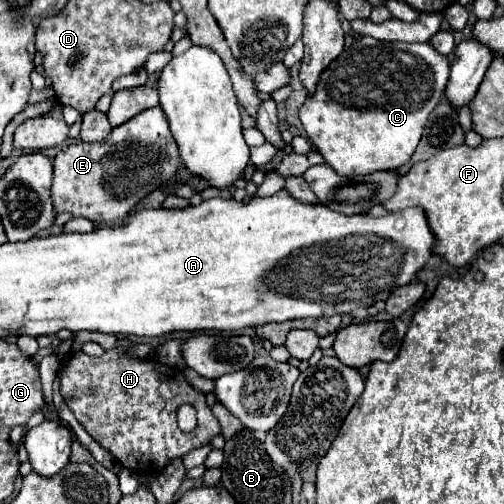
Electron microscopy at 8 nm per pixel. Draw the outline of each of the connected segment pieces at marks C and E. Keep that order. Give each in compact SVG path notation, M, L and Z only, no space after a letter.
M359 37L321 73L315 93L311 93L299 109L299 119L309 141L337 175L349 177L399 169L413 155L429 111L433 111L433 107L443 99L447 79L449 61L445 55L435 51L429 41L391 43L373 37Z
M153 107L149 111L143 111L141 115L135 115L127 123L113 127L109 137L101 143L75 141L55 155L53 187L51 187L53 211L55 211L55 215L71 213L71 217L85 217L85 219L93 221L95 227L105 227L105 225L115 227L127 219L127 215L133 211L133 207L143 197L147 197L159 185L163 185L165 181L175 177L179 167L181 167L181 157L177 153L177 145L169 131L169 125L165 123L165 115L163 115L161 107Z

